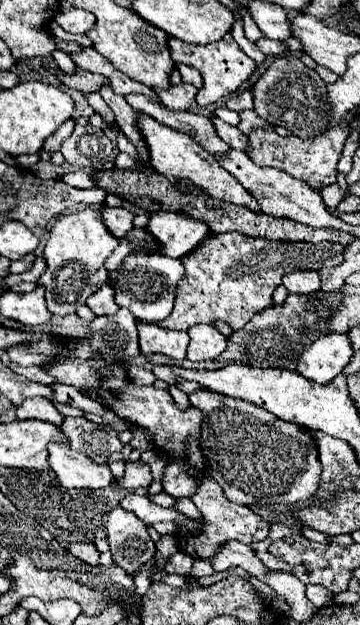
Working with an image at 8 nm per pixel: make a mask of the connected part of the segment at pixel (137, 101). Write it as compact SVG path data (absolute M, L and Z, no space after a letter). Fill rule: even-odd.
M129 95L127 103L133 109L139 109L151 117L155 117L155 121L175 129L175 131L183 131L187 135L191 135L201 147L205 147L209 153L213 153L213 157L225 157L229 153L229 145L219 137L215 137L215 127L211 127L209 119L197 113L175 113L169 111L167 107L149 101L143 95Z

